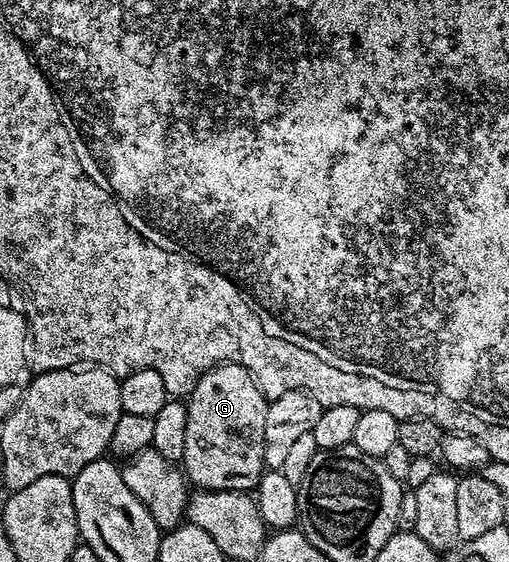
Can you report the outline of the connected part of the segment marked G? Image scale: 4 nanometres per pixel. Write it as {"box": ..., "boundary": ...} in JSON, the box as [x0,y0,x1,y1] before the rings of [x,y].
{"box":[181,362,269,491],"boundary":[[[220,362],[212,370],[205,371],[198,384],[191,389],[185,405],[189,425],[185,428],[185,452],[181,466],[186,477],[201,490],[254,491],[265,469],[265,416],[269,400],[260,392],[251,373],[236,362]]]}

